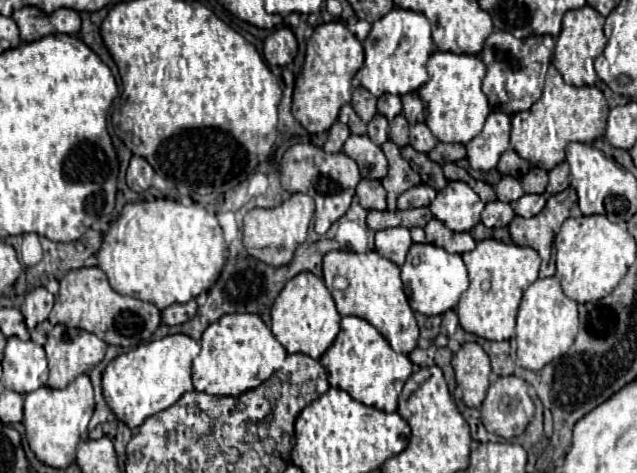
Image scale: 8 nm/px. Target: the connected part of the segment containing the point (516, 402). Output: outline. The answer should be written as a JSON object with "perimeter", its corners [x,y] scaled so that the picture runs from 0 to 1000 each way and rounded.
{"perimeter":[[[810,793],[782,797],[766,822],[754,873],[757,894],[769,915],[794,928],[819,920],[838,873],[826,805]]]}

